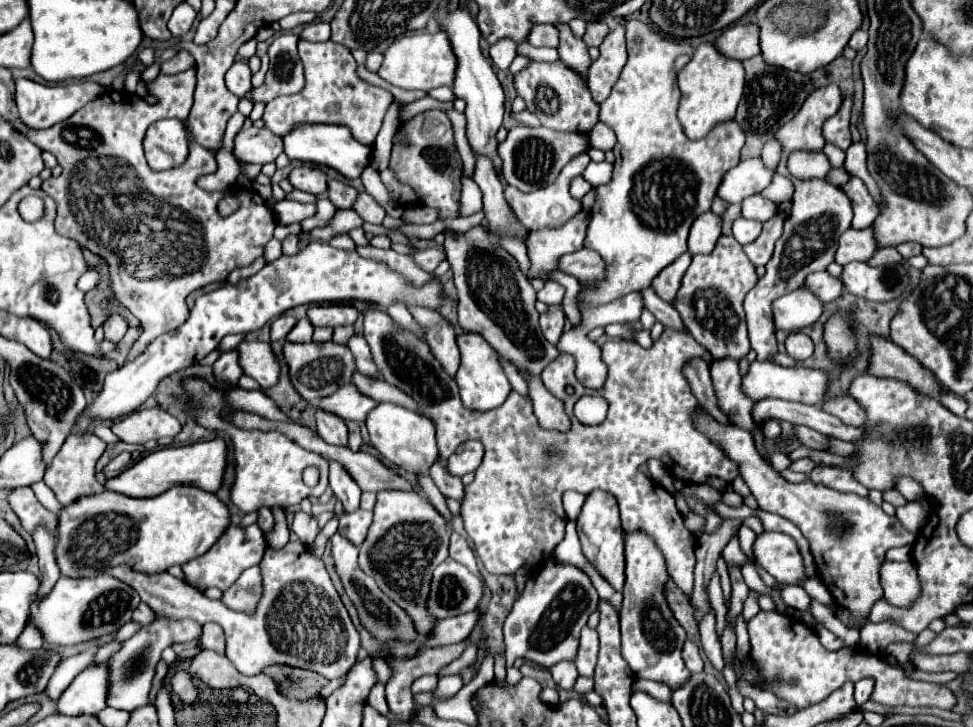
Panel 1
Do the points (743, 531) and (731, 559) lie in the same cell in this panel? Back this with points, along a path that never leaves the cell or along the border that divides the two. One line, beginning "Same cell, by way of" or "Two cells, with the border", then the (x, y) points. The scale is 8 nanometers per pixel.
Two cells, with the border (736, 533), (738, 535), (742, 551), (749, 558), (754, 557)

